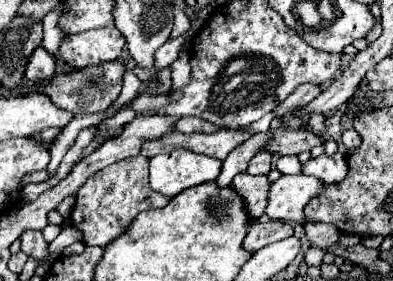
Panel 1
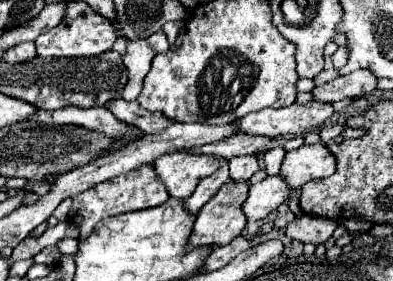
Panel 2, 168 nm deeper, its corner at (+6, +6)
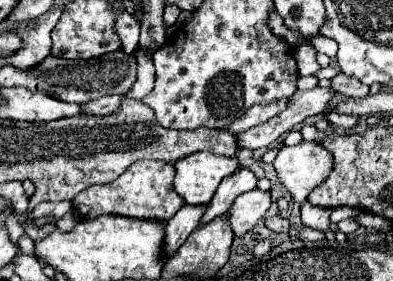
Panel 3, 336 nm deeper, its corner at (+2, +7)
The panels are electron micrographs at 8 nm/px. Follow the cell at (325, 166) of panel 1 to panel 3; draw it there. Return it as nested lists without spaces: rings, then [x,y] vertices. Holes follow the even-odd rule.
[[[301,141],[293,147],[281,147],[273,165],[279,181],[287,187],[293,201],[301,205],[307,195],[329,177],[333,157],[321,143]]]

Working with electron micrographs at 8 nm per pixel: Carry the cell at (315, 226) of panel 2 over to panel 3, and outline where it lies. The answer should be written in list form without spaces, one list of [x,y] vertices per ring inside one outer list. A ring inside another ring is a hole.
[[[267,217],[265,225],[267,225],[271,231],[275,231],[275,233],[287,233],[287,231],[293,229],[291,221],[289,221],[289,219],[283,219],[283,217]]]

